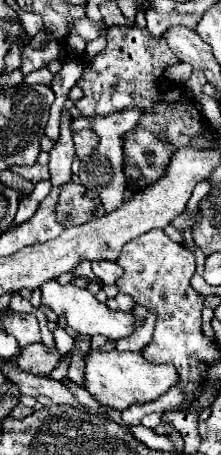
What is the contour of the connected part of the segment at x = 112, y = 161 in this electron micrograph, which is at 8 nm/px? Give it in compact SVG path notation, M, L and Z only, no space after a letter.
M132 108L128 112L116 112L112 116L98 116L96 120L88 120L86 116L80 116L70 124L72 130L94 128L100 136L100 144L98 144L96 152L92 152L92 156L88 156L88 160L82 160L78 176L80 176L80 182L88 190L98 192L106 212L116 210L126 194L128 184L126 184L126 176L124 176L124 148L122 146L124 146L124 132L132 132L132 128L136 128L136 120L140 120L140 108Z

